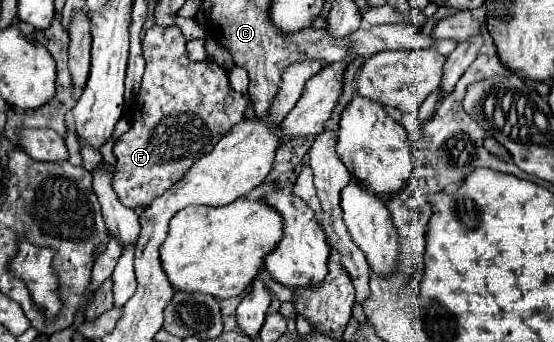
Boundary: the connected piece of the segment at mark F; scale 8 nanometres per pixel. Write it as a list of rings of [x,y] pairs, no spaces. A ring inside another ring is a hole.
[[[152,26],[150,30],[146,30],[142,40],[142,52],[146,60],[146,70],[142,78],[142,88],[132,108],[132,128],[114,146],[118,162],[112,188],[116,190],[120,202],[128,208],[148,208],[154,198],[162,196],[170,186],[174,186],[198,158],[210,154],[210,150],[224,136],[224,132],[230,130],[230,126],[238,124],[244,118],[244,110],[248,104],[248,98],[244,94],[238,94],[230,88],[228,72],[222,66],[218,66],[210,58],[202,62],[192,62],[188,58],[186,40],[176,26]]]

